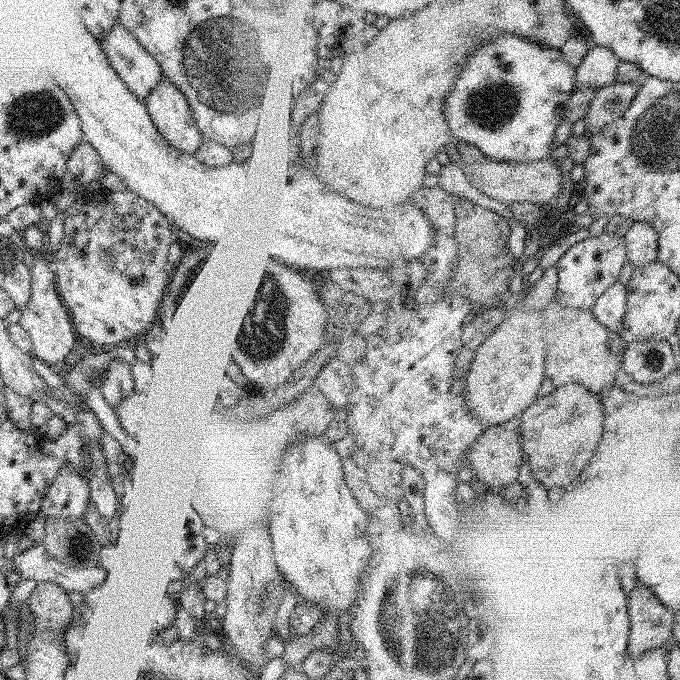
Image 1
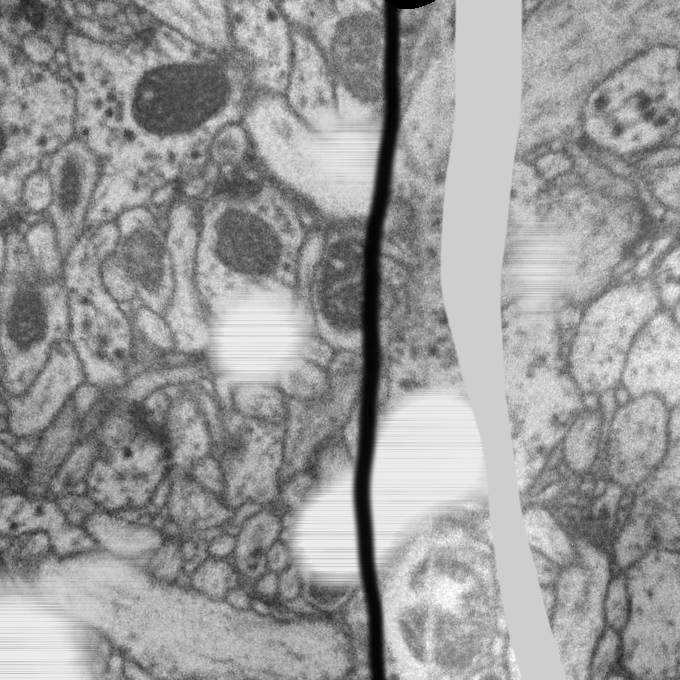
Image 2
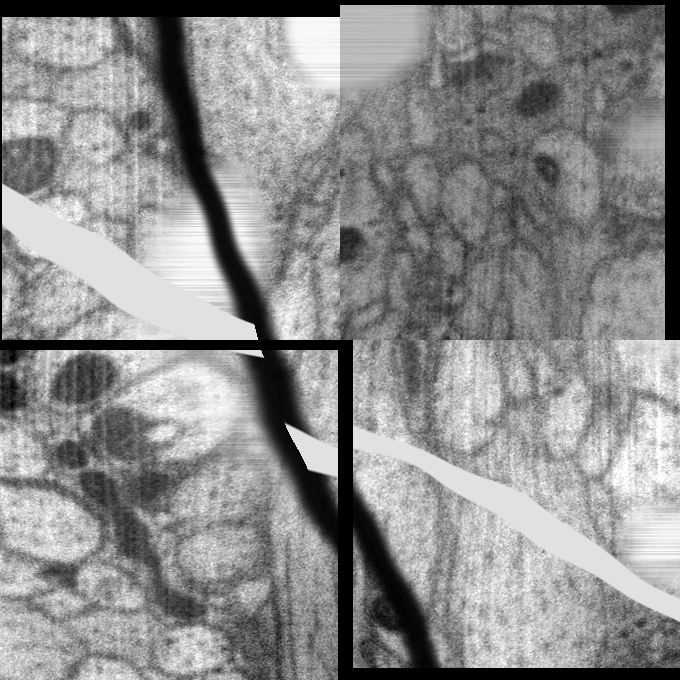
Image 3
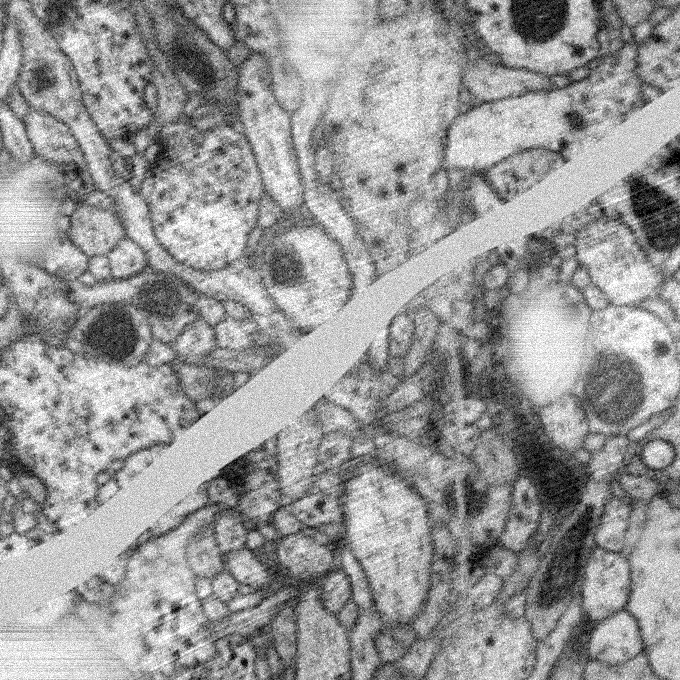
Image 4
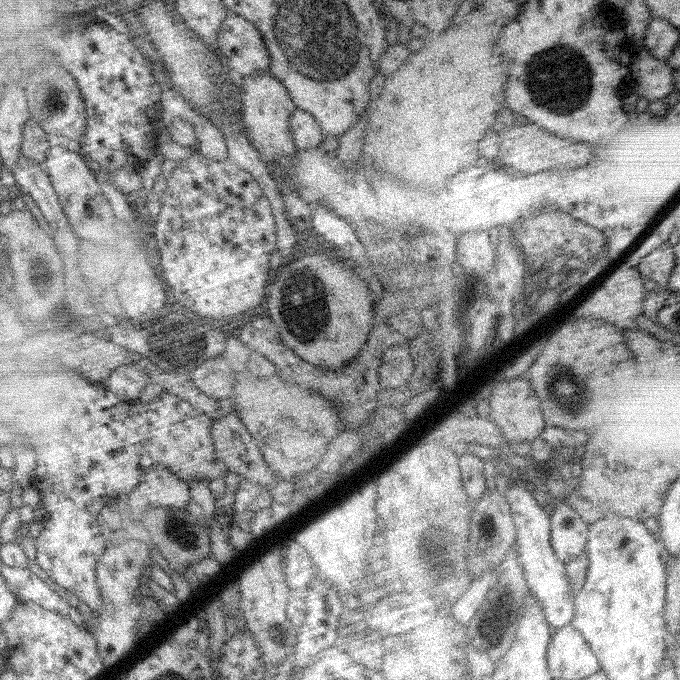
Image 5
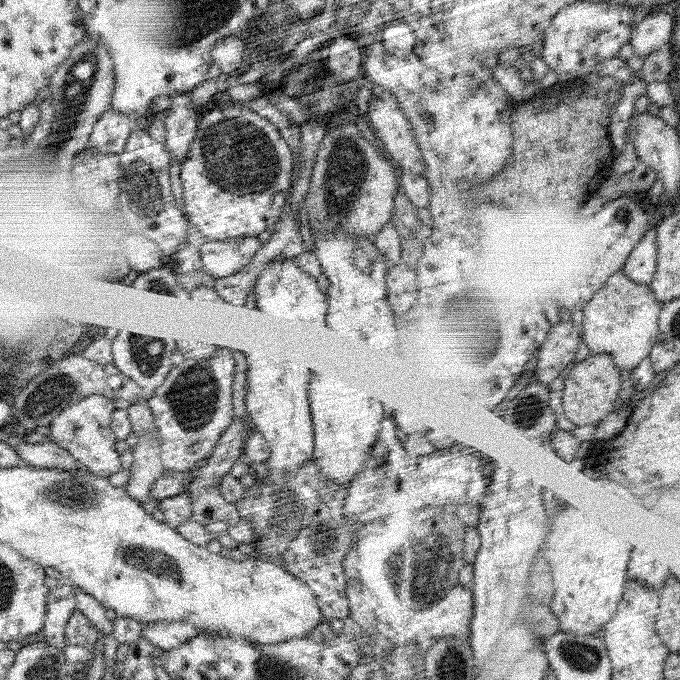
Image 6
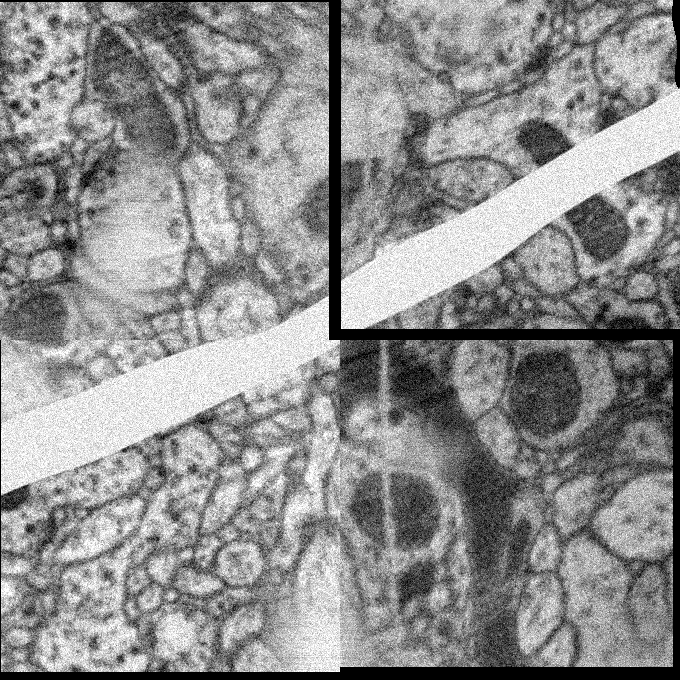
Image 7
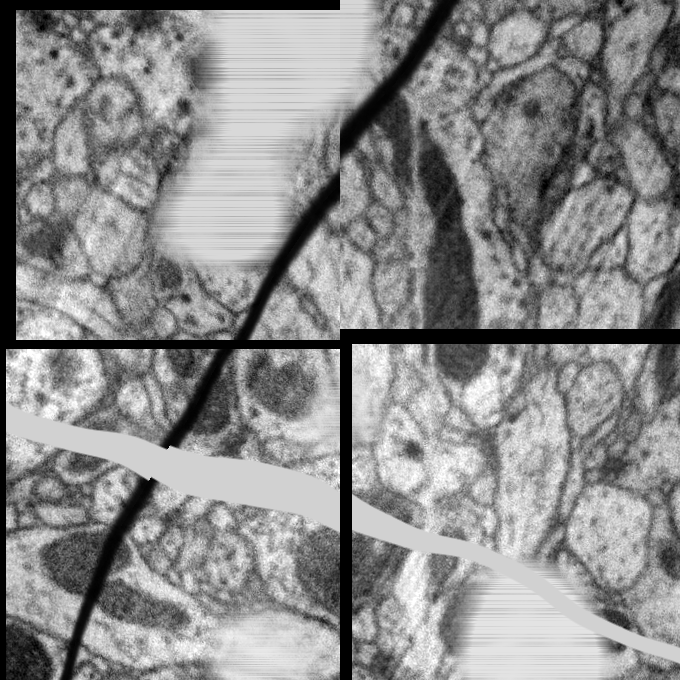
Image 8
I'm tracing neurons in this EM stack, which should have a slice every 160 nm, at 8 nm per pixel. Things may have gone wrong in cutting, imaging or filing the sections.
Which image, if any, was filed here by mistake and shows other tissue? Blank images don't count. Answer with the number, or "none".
3

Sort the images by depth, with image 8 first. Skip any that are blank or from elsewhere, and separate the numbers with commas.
8, 6, 2, 1, 5, 4, 7

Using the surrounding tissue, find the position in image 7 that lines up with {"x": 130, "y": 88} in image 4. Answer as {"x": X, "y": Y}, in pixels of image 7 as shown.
{"x": 62, "y": 108}

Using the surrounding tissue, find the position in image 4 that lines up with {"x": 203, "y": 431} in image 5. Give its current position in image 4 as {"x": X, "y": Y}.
{"x": 193, "y": 379}

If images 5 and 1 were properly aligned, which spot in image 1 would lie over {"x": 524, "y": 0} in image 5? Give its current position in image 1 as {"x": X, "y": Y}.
{"x": 449, "y": 28}

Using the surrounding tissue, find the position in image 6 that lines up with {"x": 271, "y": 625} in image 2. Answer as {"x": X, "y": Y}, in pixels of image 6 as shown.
{"x": 222, "y": 567}

